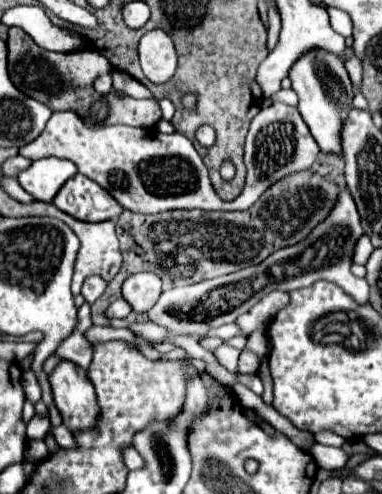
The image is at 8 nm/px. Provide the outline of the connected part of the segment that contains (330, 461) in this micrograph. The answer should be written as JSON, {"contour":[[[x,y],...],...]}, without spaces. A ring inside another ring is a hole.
{"contour":[[[317,443],[313,445],[313,457],[321,469],[341,469],[349,461],[349,455],[341,447],[332,447]]]}

